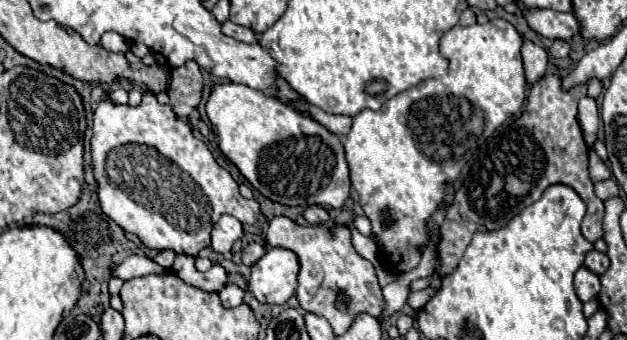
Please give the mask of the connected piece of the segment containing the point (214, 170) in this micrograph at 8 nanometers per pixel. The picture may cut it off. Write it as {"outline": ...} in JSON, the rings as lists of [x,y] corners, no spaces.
{"outline":[[[144,92],[140,106],[114,104],[110,98],[102,98],[94,112],[92,164],[102,212],[122,230],[136,234],[146,248],[196,256],[202,248],[210,248],[212,216],[234,214],[242,224],[254,224],[260,216],[258,202],[240,196],[236,180],[218,166],[208,146],[194,138],[190,124],[178,120],[172,108],[160,104],[152,92]]]}

